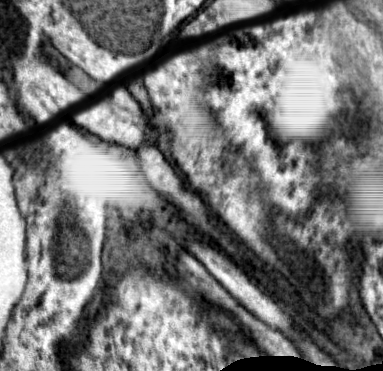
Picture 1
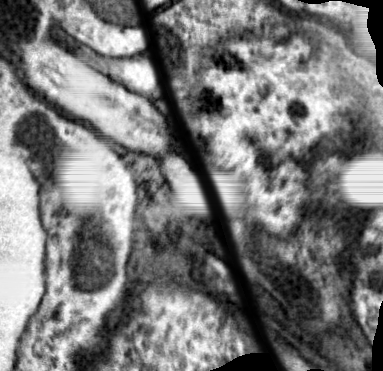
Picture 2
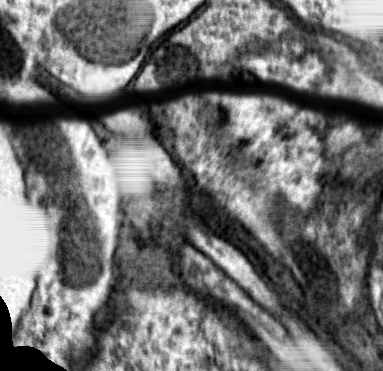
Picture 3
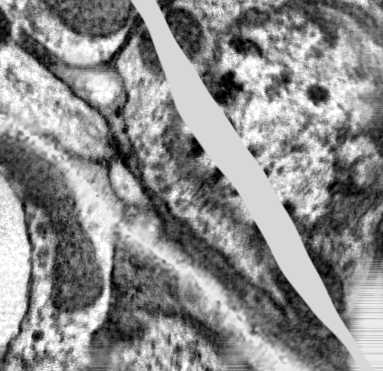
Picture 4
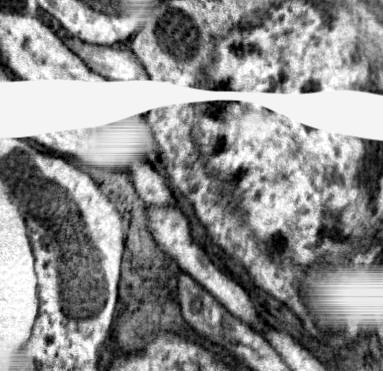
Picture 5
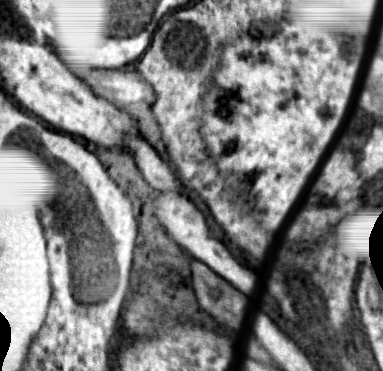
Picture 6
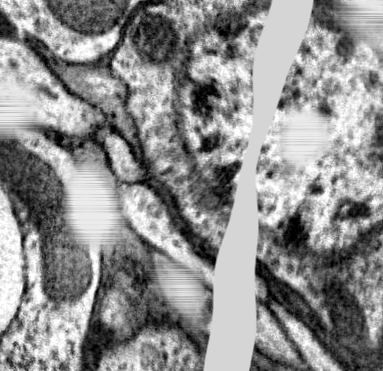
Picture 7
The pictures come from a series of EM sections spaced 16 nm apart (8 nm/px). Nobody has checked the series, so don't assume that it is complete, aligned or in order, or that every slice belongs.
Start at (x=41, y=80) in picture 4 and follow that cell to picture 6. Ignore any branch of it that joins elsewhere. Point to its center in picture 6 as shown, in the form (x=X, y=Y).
(x=44, y=83)

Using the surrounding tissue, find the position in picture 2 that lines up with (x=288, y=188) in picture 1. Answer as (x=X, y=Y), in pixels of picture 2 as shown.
(x=274, y=206)

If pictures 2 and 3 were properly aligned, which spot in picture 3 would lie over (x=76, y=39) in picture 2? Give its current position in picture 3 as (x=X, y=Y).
(x=59, y=79)

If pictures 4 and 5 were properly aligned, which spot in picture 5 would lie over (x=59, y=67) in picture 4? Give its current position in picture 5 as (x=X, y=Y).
(x=76, y=42)

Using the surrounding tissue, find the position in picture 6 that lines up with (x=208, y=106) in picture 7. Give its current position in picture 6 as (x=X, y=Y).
(x=229, y=111)

